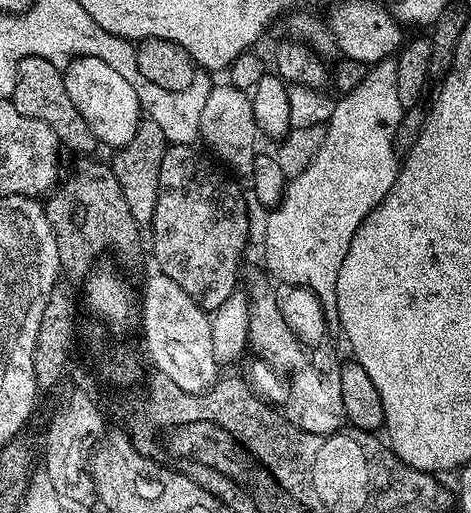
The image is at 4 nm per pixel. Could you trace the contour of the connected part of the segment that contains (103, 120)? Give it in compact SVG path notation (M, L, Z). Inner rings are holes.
M79 56L72 58L63 68L67 97L75 101L75 109L91 125L91 133L95 133L98 144L105 143L112 149L120 149L135 137L135 129L143 121L143 112L135 90L122 75L115 73L104 61L98 57Z

